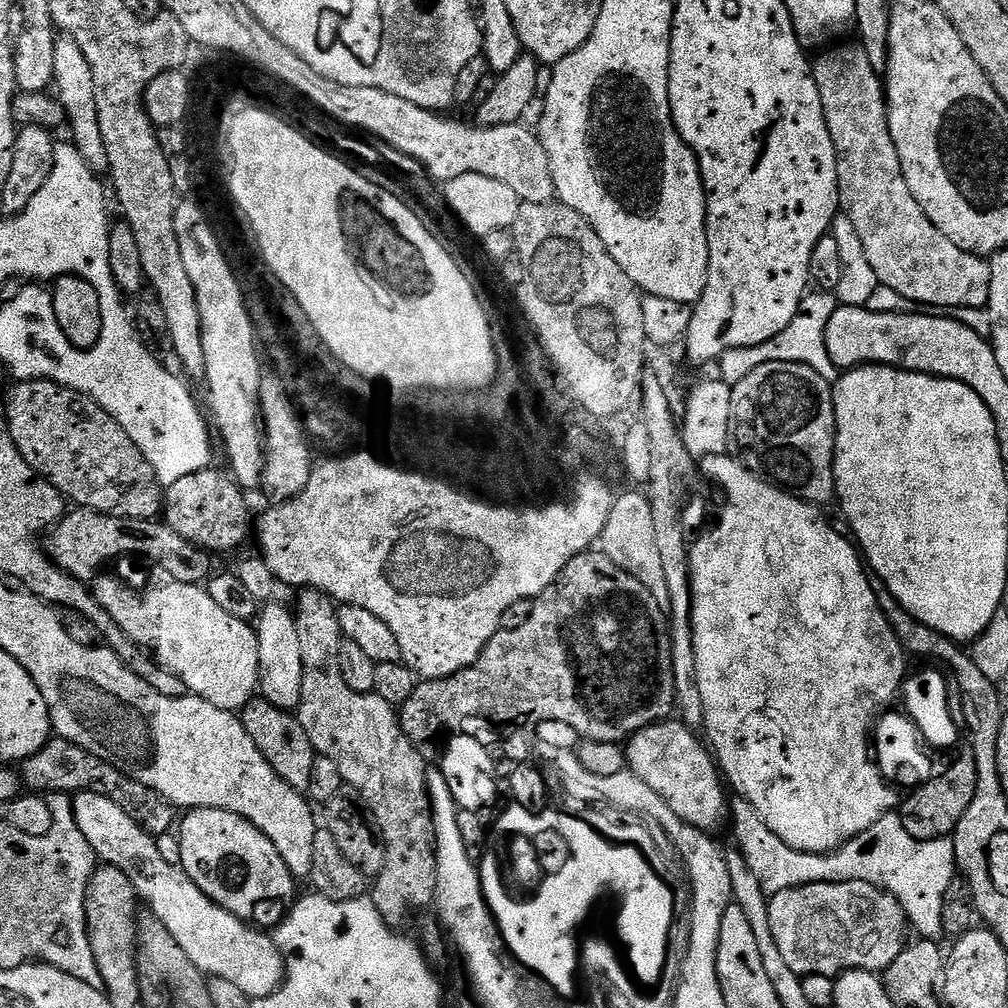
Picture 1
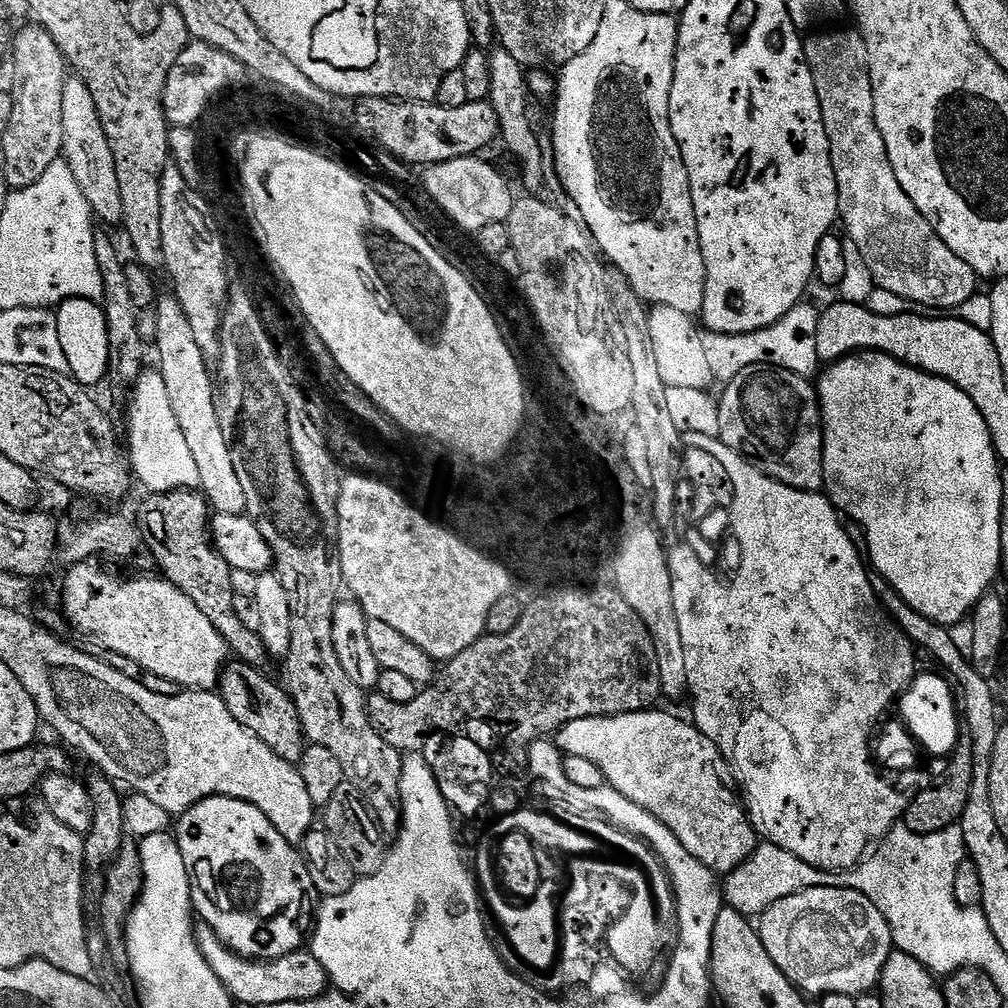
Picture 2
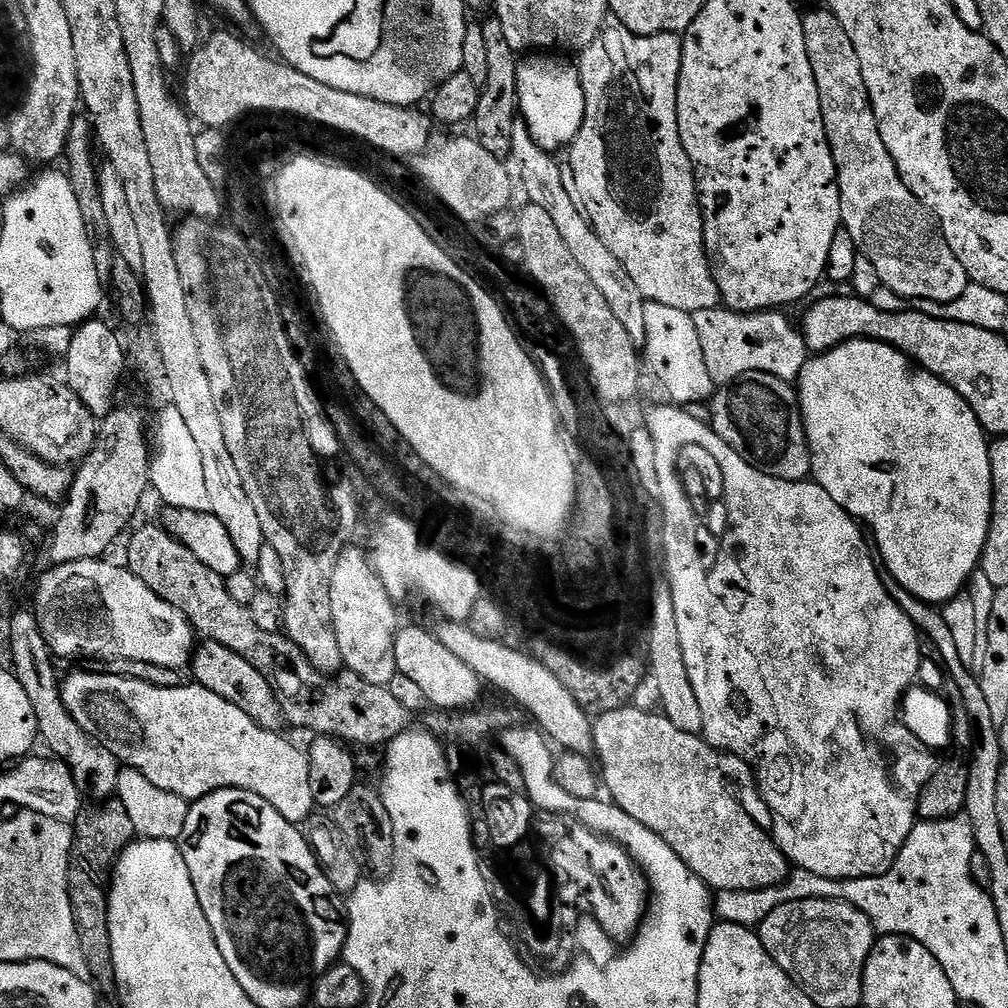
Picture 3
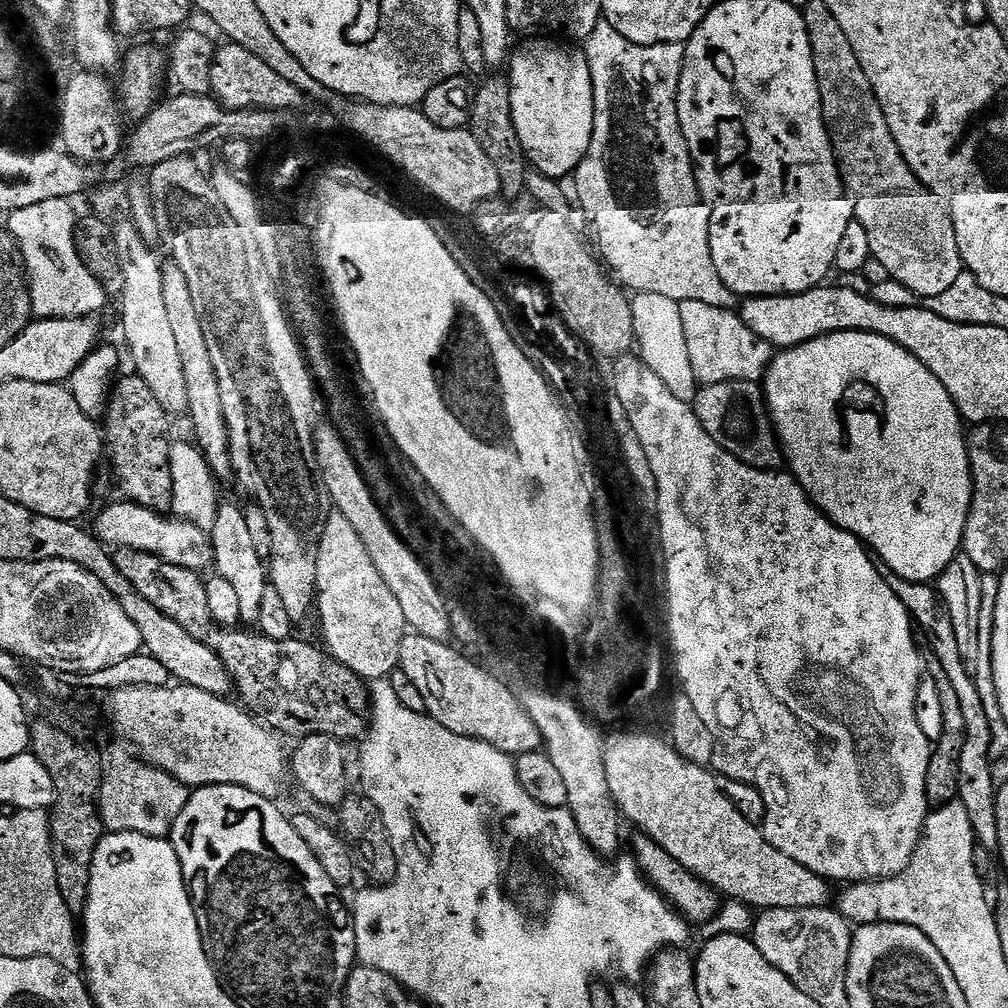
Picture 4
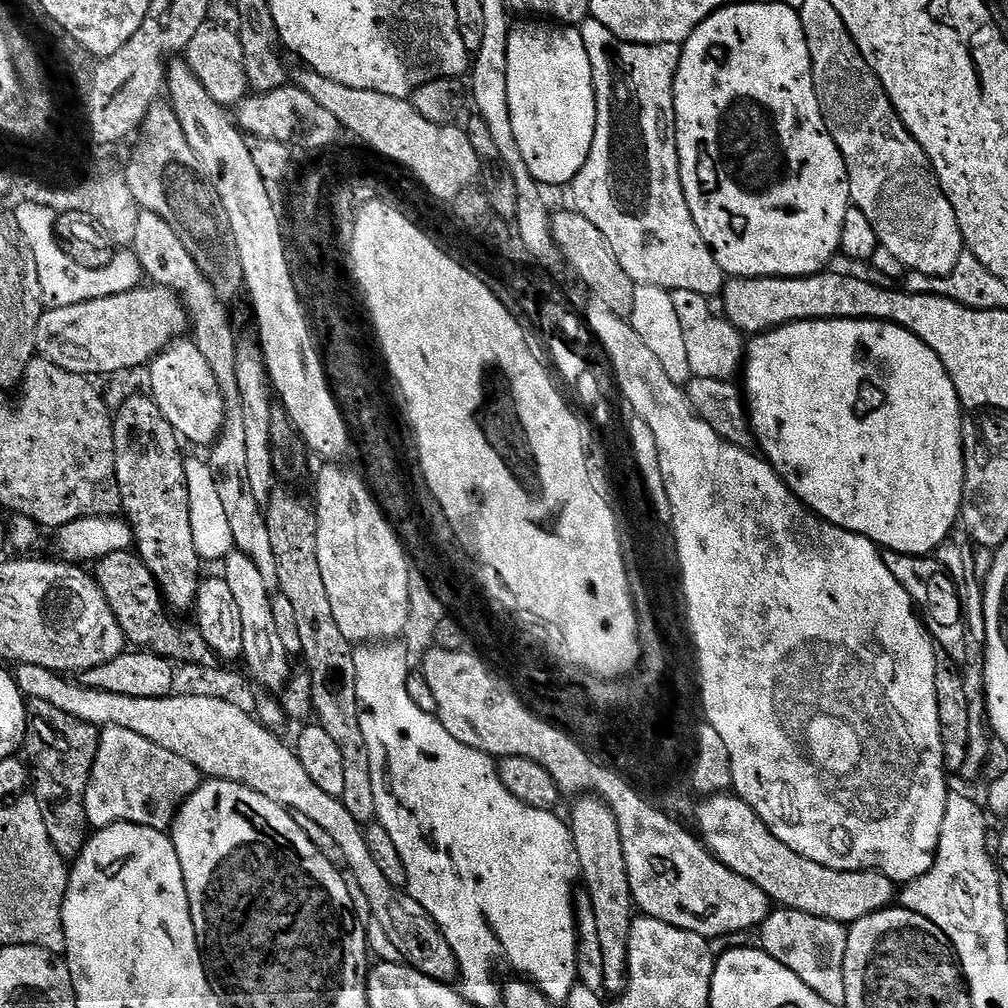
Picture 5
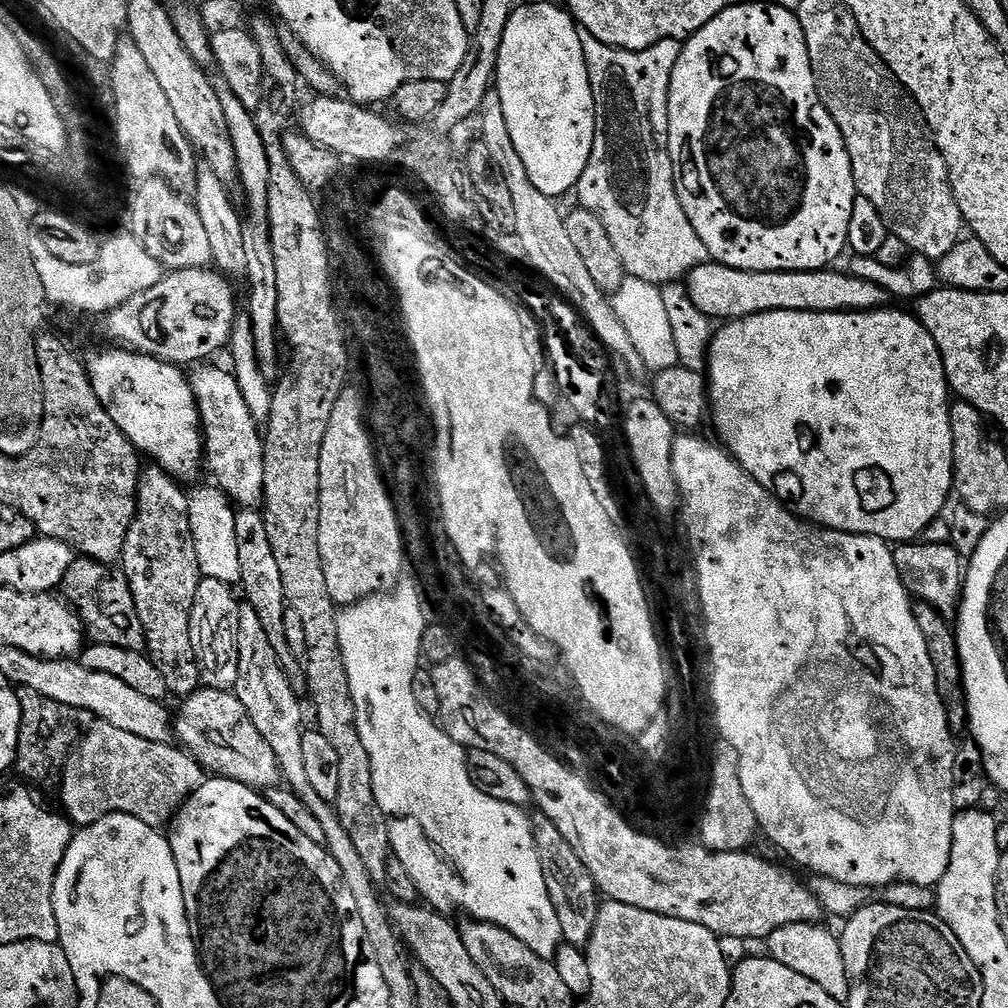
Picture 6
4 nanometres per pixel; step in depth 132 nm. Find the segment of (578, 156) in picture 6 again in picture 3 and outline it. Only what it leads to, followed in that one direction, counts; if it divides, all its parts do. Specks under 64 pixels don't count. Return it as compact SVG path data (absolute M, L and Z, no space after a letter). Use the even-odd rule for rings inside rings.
M528 54L517 63L516 81L518 82L518 112L524 125L530 130L534 142L553 154L559 148L567 149L575 140L584 121L585 98L580 81L580 69L571 59L560 54Z

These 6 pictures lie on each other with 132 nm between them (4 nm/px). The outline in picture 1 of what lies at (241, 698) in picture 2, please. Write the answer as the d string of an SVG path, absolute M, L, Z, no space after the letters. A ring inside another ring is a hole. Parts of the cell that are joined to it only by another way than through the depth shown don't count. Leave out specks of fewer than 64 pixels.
M253 698L249 701L242 709L242 719L246 734L250 734L262 758L270 762L274 774L278 774L278 778L282 778L282 782L289 784L296 792L307 793L310 774L314 771L318 753L310 738L306 738L306 730L302 730L299 719L291 711L274 706L263 698Z

